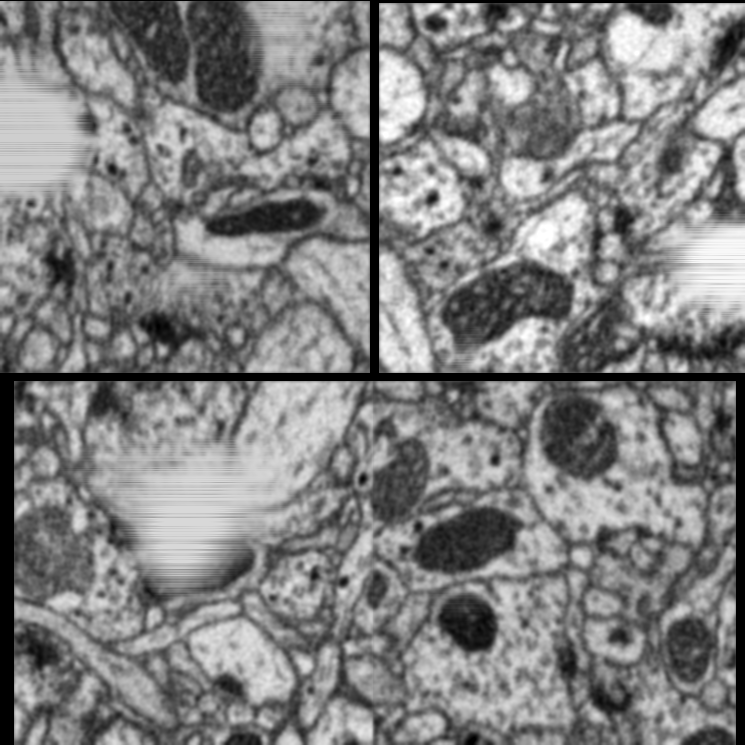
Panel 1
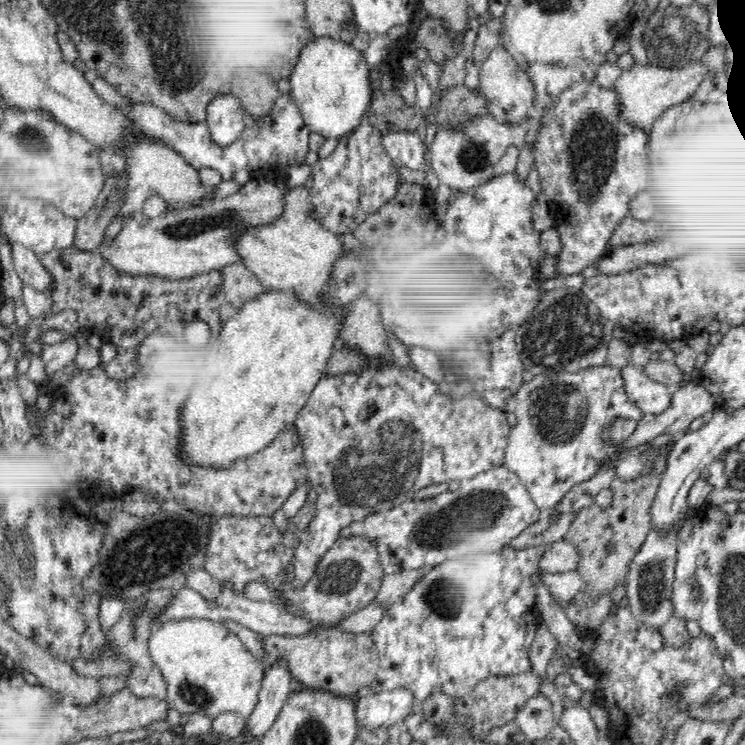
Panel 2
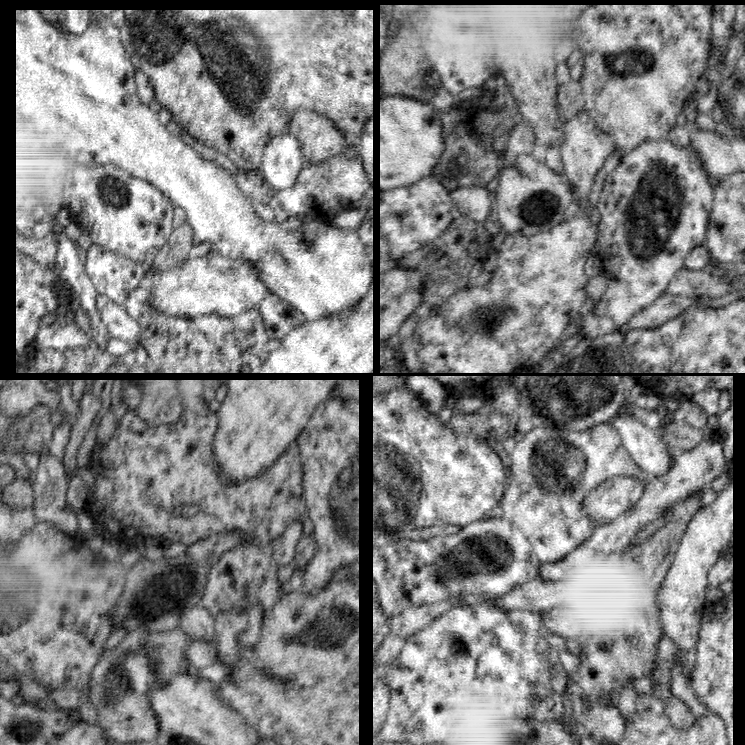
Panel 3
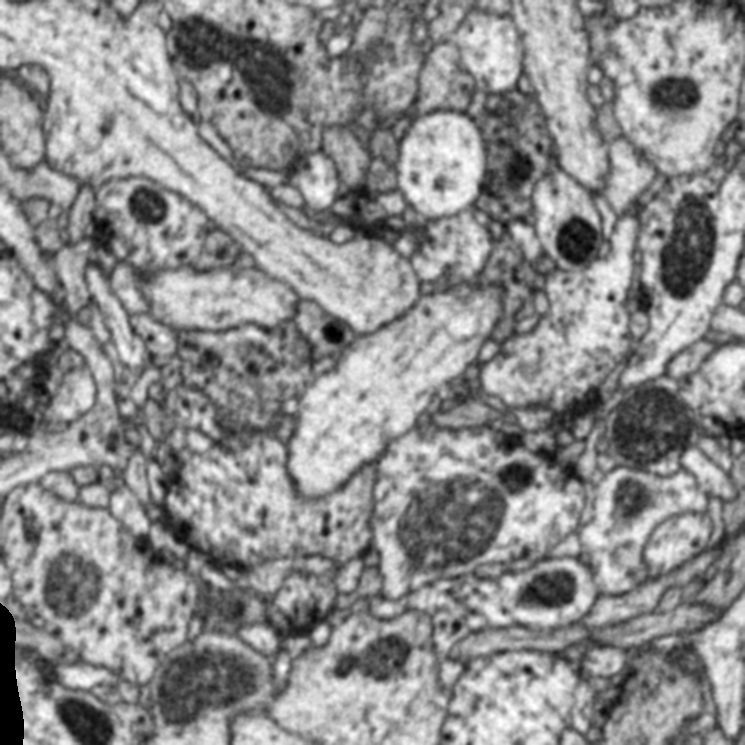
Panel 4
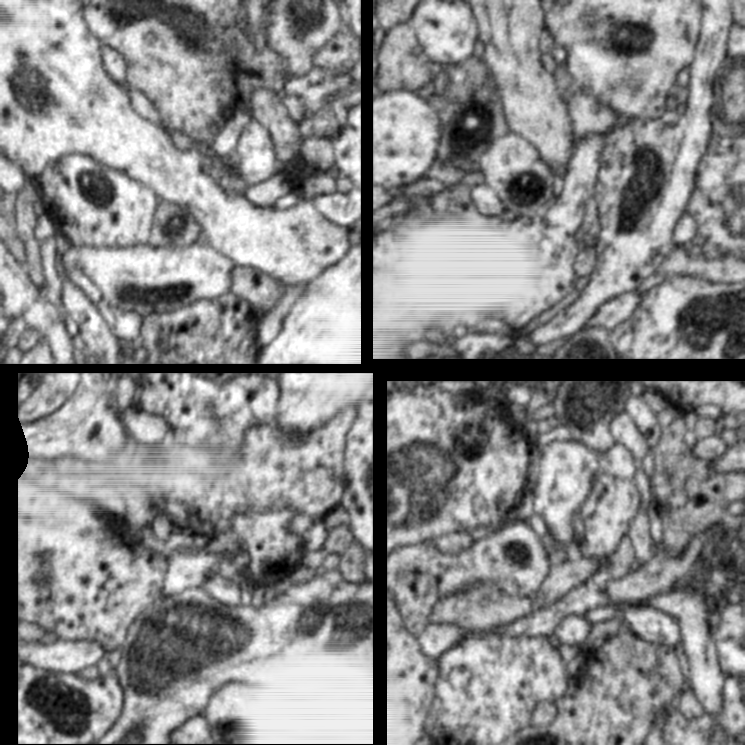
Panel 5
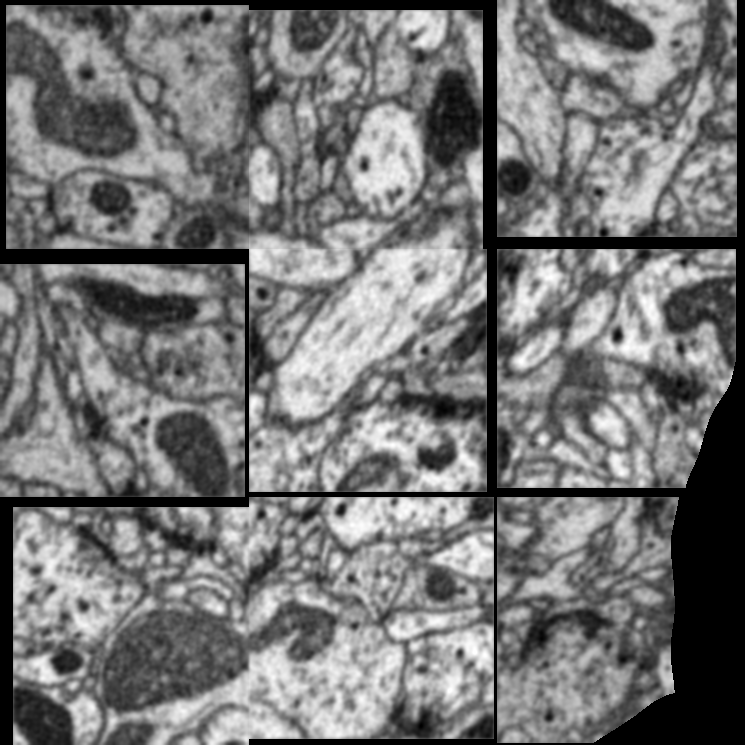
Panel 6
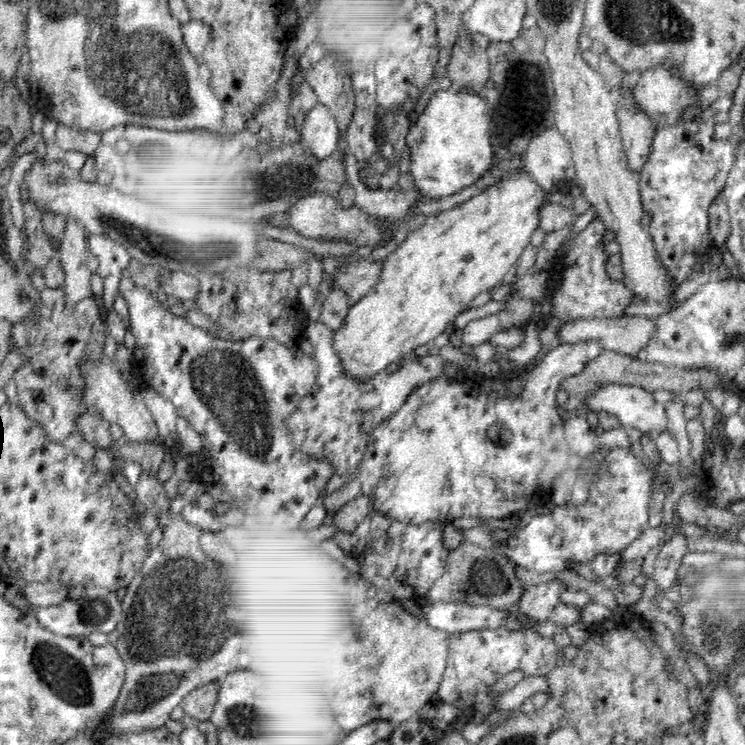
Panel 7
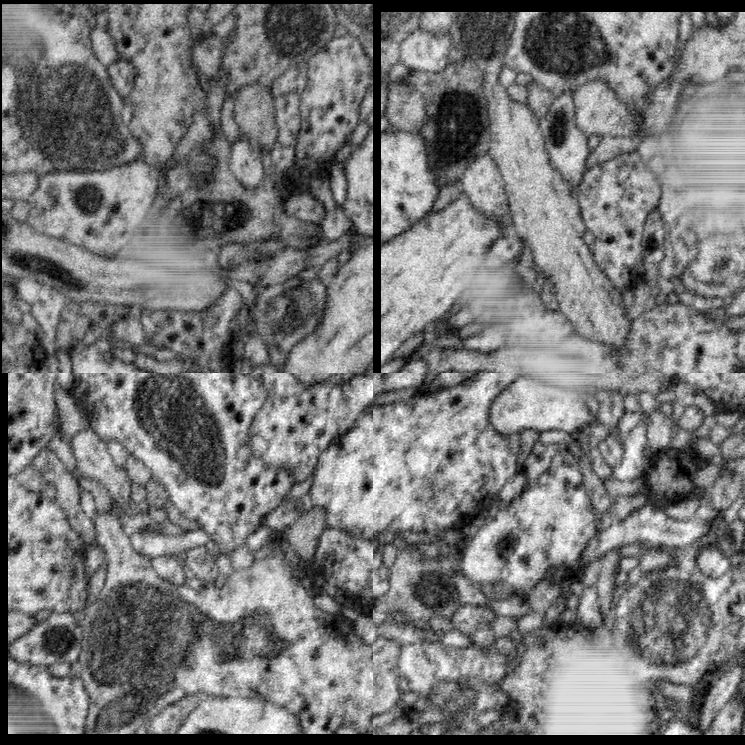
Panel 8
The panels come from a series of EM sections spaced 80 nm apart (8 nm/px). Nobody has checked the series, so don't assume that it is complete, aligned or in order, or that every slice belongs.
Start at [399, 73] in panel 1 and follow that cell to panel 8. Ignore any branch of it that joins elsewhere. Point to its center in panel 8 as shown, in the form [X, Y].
[393, 189]

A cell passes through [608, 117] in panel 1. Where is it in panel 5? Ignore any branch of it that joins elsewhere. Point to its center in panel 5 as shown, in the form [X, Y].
[591, 118]

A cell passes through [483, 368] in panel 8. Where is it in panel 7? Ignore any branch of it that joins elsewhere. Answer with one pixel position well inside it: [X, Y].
[628, 335]

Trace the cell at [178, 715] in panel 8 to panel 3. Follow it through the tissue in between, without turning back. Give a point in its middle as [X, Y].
[87, 744]

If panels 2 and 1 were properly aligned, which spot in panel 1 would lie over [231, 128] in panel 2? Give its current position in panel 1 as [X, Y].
[269, 137]

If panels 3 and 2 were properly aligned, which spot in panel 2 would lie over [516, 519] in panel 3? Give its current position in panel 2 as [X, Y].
[517, 465]

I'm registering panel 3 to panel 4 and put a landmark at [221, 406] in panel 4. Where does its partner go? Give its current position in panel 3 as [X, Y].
[161, 391]

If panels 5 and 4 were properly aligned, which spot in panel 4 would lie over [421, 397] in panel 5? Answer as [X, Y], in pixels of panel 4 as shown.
[467, 434]

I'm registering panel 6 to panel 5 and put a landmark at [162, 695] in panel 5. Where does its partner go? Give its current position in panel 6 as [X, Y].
[144, 712]

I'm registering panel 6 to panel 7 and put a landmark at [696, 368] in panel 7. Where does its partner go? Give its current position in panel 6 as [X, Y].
[644, 357]

